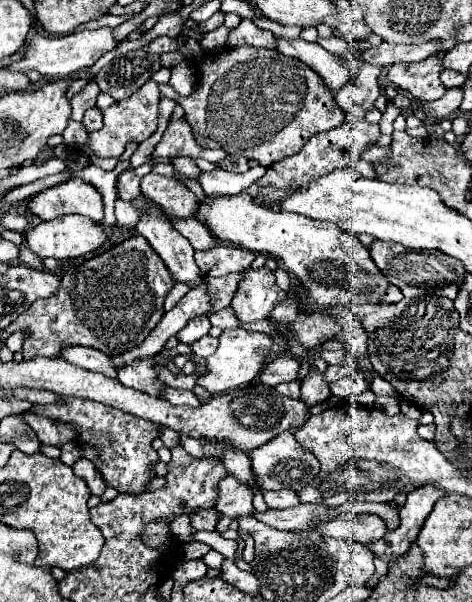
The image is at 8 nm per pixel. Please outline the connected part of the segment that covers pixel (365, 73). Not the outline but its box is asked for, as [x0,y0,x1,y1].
[338,65,382,111]

